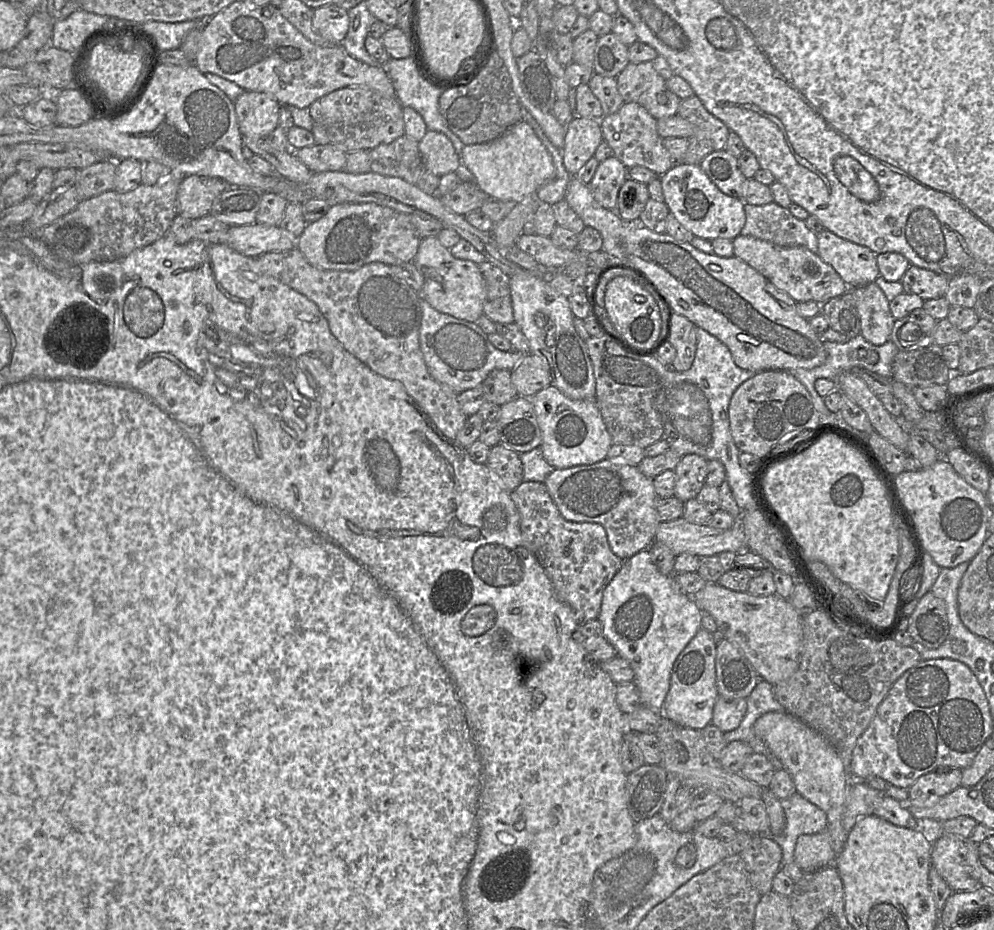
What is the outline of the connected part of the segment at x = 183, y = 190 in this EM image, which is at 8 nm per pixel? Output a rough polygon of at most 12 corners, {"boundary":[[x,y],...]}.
{"boundary":[[184,176],[177,214],[208,215],[229,186],[219,178]]}

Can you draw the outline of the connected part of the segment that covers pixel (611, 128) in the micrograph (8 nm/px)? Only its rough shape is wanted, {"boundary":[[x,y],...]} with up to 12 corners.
{"boundary":[[625,102],[600,120],[603,139],[630,169],[662,176],[676,163],[657,119]]}

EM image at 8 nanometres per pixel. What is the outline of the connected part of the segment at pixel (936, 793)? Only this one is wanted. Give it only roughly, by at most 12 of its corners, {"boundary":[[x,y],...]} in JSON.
{"boundary":[[936,770],[908,789],[909,801],[936,802],[961,786],[962,770]]}

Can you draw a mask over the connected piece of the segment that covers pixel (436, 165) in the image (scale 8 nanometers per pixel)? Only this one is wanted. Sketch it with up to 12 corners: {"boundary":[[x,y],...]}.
{"boundary":[[427,131],[418,147],[425,169],[456,172],[459,155],[443,133]]}

